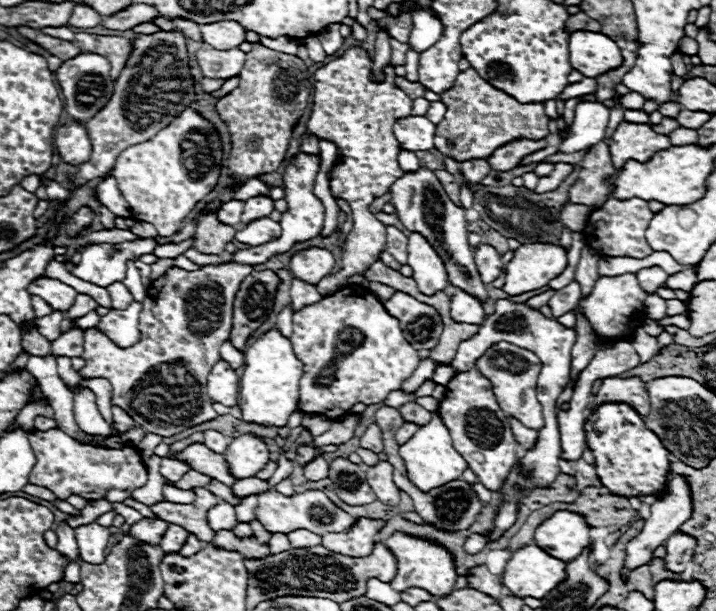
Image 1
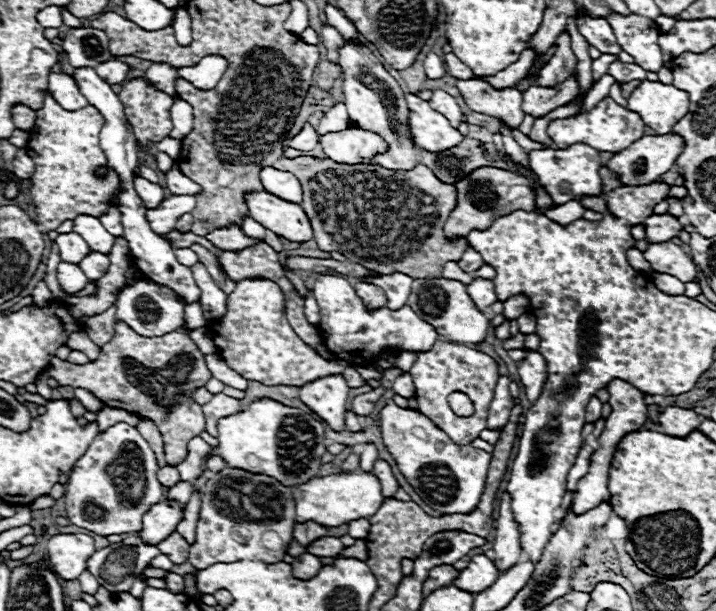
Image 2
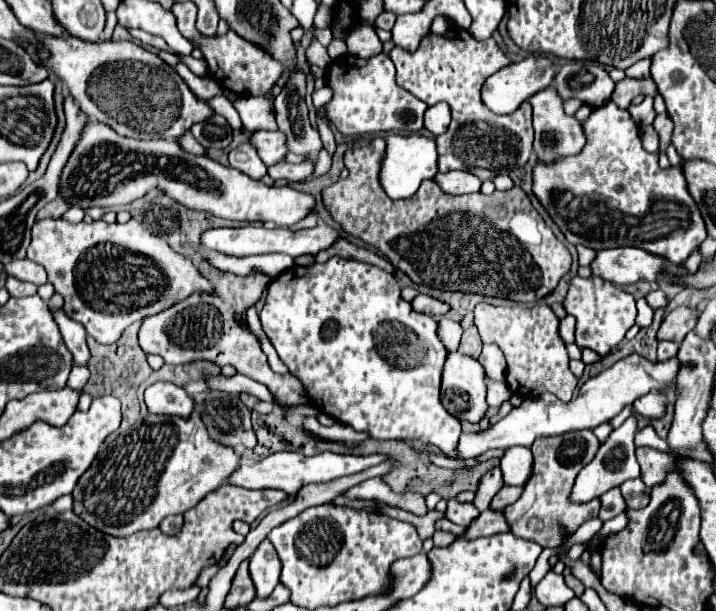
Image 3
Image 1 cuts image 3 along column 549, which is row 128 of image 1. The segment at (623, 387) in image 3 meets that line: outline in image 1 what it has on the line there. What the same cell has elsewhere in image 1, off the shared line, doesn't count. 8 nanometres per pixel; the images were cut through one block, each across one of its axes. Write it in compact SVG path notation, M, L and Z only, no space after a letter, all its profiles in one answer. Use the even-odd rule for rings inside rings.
M408 116L394 124L394 136L400 140L400 146L412 152L434 148L434 130L436 124L432 124L426 116Z

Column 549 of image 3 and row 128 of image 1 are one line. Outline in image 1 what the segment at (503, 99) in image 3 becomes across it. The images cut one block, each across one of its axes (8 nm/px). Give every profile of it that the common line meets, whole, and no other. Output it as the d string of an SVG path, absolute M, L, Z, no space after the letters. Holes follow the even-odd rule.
M70 120L66 126L60 126L56 130L56 148L64 162L70 162L70 164L86 162L92 154L92 144L84 124Z

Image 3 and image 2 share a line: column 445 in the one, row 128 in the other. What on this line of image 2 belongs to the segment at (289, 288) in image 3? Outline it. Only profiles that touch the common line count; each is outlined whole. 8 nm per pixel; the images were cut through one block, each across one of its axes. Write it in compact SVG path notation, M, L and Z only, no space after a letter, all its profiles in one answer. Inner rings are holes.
M406 92L404 94L408 104L408 130L412 136L412 142L416 148L428 150L428 152L446 152L454 148L454 144L462 142L462 134L452 128L444 116L434 112L430 104L416 94ZM348 126L342 132L328 132L318 142L324 156L340 164L376 164L374 156L386 152L382 136L358 126Z

